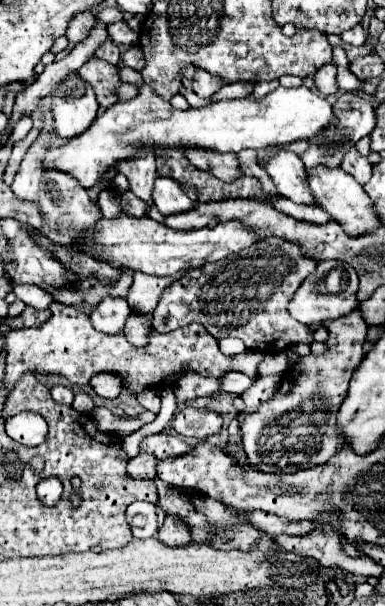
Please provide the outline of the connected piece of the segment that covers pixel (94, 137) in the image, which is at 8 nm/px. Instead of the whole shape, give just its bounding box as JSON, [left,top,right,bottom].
[43,84,335,188]

